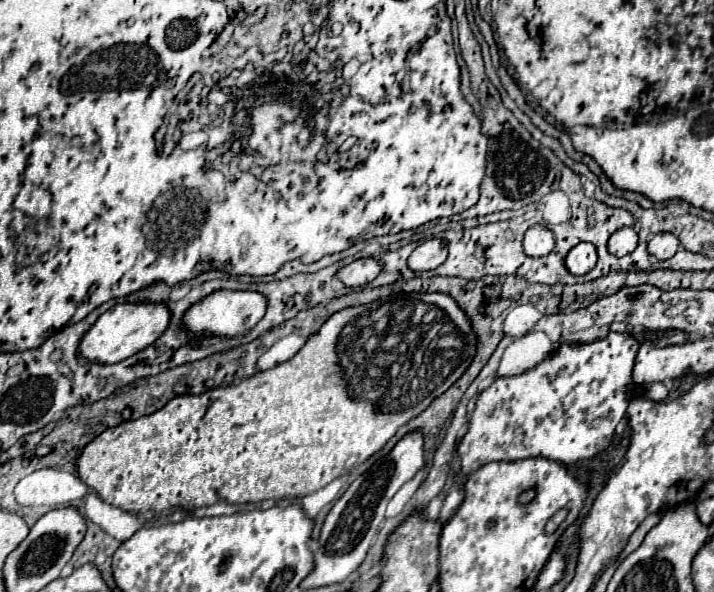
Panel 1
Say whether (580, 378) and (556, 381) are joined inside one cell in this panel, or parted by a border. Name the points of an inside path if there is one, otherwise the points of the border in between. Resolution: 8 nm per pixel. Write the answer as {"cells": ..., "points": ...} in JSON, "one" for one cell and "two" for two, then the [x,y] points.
{"cells":"one","points":[[570,382]]}

